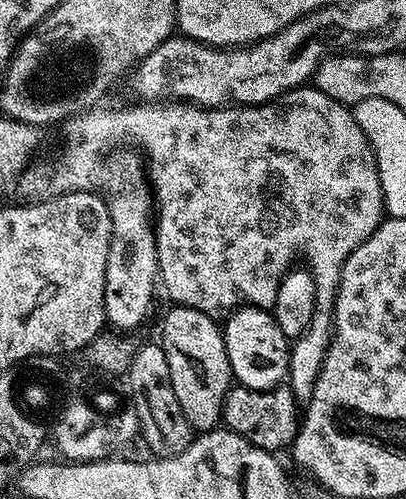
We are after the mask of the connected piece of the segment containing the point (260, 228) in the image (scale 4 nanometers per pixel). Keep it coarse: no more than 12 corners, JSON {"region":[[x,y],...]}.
{"region":[[313,87],[263,105],[87,109],[30,199],[139,145],[161,288],[273,310],[303,257],[314,390],[348,255],[382,224],[374,148]]}

